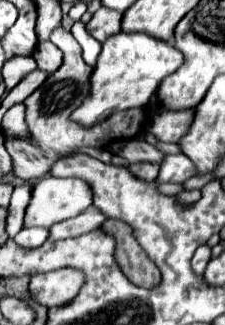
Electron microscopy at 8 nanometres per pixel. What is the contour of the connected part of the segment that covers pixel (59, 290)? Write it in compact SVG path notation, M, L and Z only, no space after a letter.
M59 269L33 275L29 283L31 299L43 307L59 307L69 303L83 285L83 273L77 269Z

